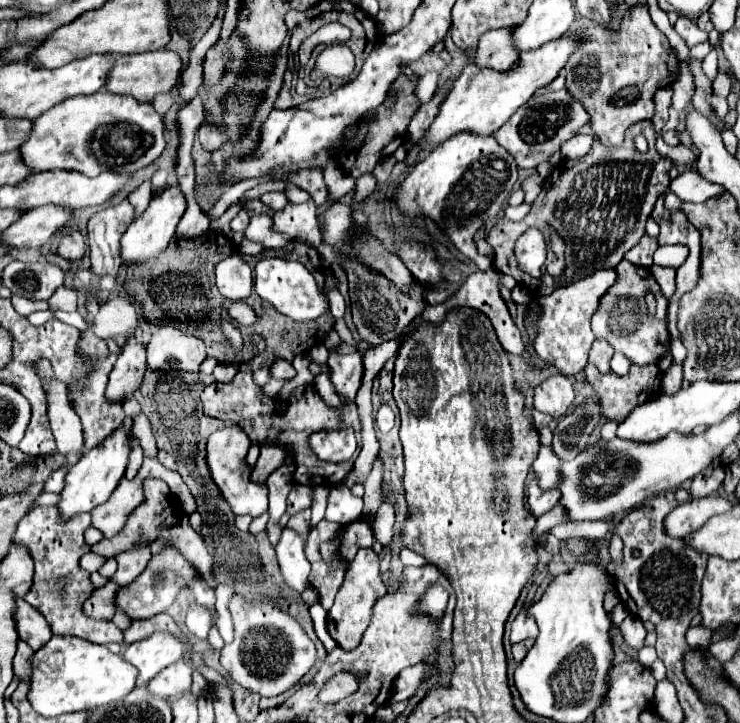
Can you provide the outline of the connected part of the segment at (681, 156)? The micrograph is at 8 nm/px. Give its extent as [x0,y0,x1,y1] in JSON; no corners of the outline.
[672,147,698,167]

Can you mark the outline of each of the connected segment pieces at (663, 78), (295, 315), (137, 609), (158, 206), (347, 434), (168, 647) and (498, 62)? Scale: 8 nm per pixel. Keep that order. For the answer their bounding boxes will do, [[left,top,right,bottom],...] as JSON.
[[564,5,678,147],[256,257,328,321],[116,547,198,621],[120,187,186,263],[308,424,358,461],[124,633,184,687],[474,29,518,73]]

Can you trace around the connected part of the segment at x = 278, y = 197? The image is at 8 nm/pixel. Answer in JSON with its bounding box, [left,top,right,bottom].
[260,193,284,211]

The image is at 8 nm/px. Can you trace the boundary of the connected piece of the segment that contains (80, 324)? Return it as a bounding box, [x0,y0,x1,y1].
[53,310,87,332]

